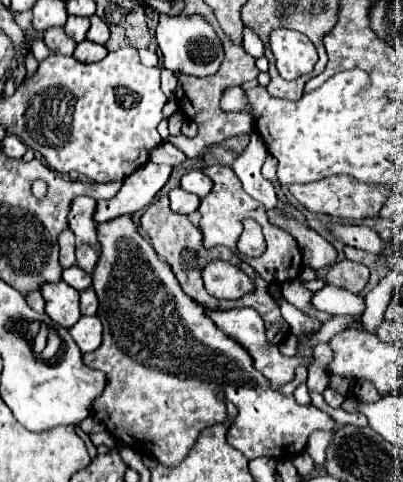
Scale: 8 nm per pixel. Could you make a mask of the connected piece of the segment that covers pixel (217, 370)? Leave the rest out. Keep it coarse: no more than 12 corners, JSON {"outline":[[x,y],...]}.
{"outline":[[132,215],[98,225],[94,417],[178,465],[228,419],[246,459],[334,419],[274,391]]}

